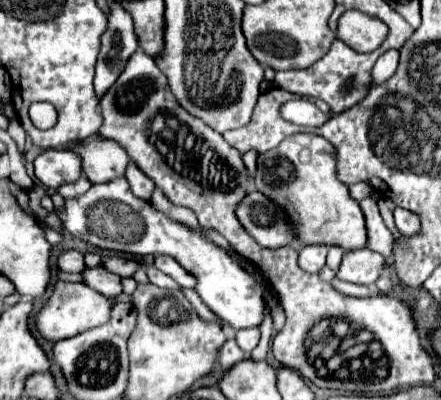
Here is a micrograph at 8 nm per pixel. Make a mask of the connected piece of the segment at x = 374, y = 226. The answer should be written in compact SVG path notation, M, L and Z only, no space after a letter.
M366 197L360 201L362 213L366 217L366 229L368 229L368 249L378 251L386 259L386 269L392 265L392 247L394 247L394 237L386 229L380 211L378 211L378 201L374 197Z

